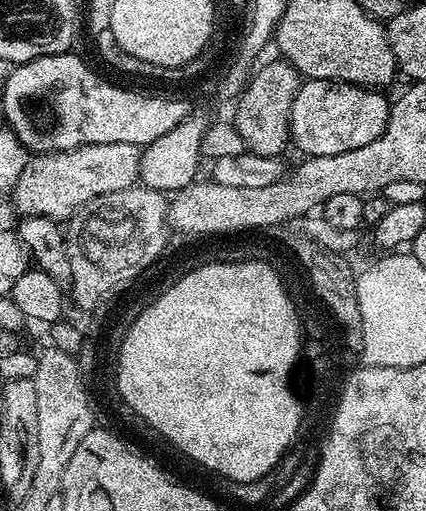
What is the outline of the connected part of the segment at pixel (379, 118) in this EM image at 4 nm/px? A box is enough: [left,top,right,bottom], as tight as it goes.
[291,80,391,157]

